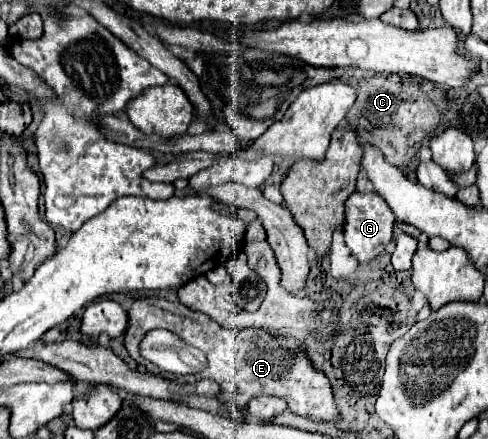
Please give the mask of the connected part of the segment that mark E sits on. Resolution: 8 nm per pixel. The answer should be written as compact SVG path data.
M156 297L136 299L129 308L128 315L129 326L124 336L126 349L134 361L146 365L146 369L152 373L158 373L160 369L150 361L146 361L144 357L140 357L140 343L144 335L152 329L168 329L174 335L178 335L184 343L206 353L208 359L206 369L192 375L180 375L180 377L174 375L170 379L176 379L180 383L194 383L198 379L210 377L220 383L222 401L208 399L208 397L184 397L182 401L186 405L220 413L220 409L246 409L252 397L274 395L286 399L288 409L292 413L300 413L302 417L312 417L316 421L340 421L340 413L332 397L330 381L326 379L324 373L312 367L306 353L300 349L300 341L296 339L282 341L268 329L240 329L240 331L224 329L204 313L192 311L178 301L170 303L166 299L156 299Z

